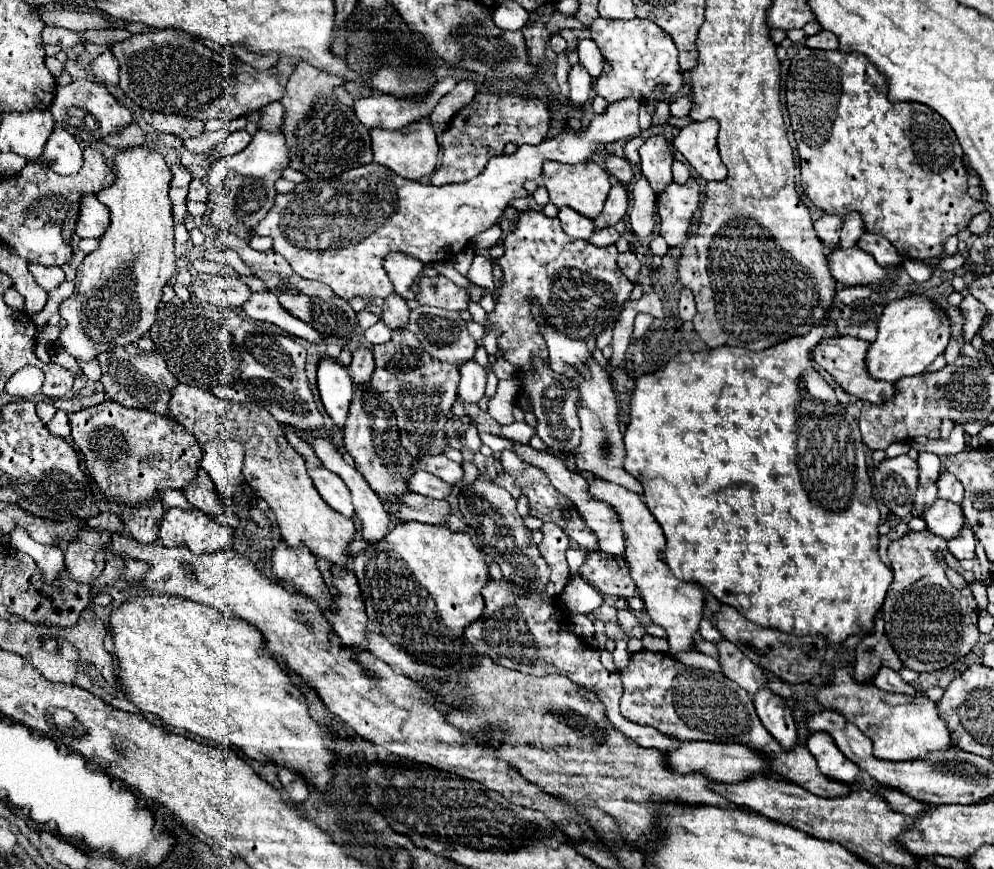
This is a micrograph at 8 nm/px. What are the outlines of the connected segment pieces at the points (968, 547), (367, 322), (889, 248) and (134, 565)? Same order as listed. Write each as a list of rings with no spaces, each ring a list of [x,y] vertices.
[[[966,524],[966,526],[962,528],[960,536],[948,542],[948,550],[950,550],[958,560],[968,560],[968,558],[974,558],[974,556],[976,556],[976,554],[974,554],[974,544],[976,544],[974,534],[972,534],[970,526]]]
[[[362,310],[362,312],[358,312],[358,324],[359,328],[361,328],[361,331],[365,331],[366,328],[374,326],[378,320],[380,320],[380,316],[376,316],[376,314],[368,312],[368,310]]]
[[[862,234],[862,238],[858,240],[858,246],[866,252],[870,252],[874,256],[874,260],[880,264],[880,266],[900,266],[902,264],[902,256],[894,250],[894,246],[882,238],[880,234]]]
[[[126,558],[126,584],[134,586],[136,580],[144,578],[146,570],[150,570],[150,566],[146,566],[146,562],[136,562],[134,558]]]

